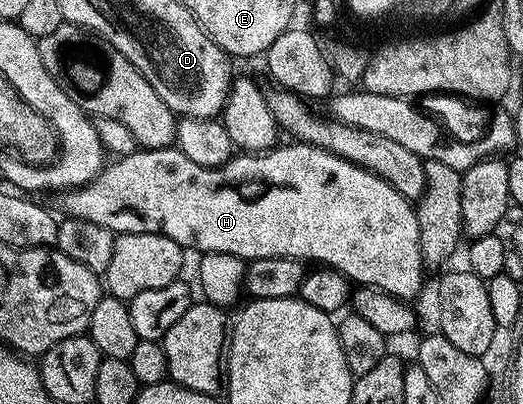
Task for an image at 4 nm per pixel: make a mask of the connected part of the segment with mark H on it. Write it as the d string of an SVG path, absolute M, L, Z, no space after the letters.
M292 141L291 146L276 145L270 150L262 152L239 152L236 153L223 166L202 166L189 156L185 156L177 148L165 150L145 150L137 148L129 156L115 158L106 165L102 174L96 176L92 182L73 190L68 190L62 195L63 214L77 220L89 220L92 224L101 224L101 228L109 228L112 234L132 234L133 232L149 232L150 234L164 234L169 240L176 242L178 246L188 251L199 250L203 254L232 254L244 260L253 258L292 258L304 264L318 264L328 270L336 270L347 277L347 281L359 286L373 286L381 292L387 292L391 298L411 300L419 294L423 286L423 270L425 263L421 252L421 240L419 239L419 221L415 215L416 207L412 199L401 196L393 184L381 180L373 172L365 167L353 164L341 156L337 156L332 150L322 150L311 146L308 142Z

